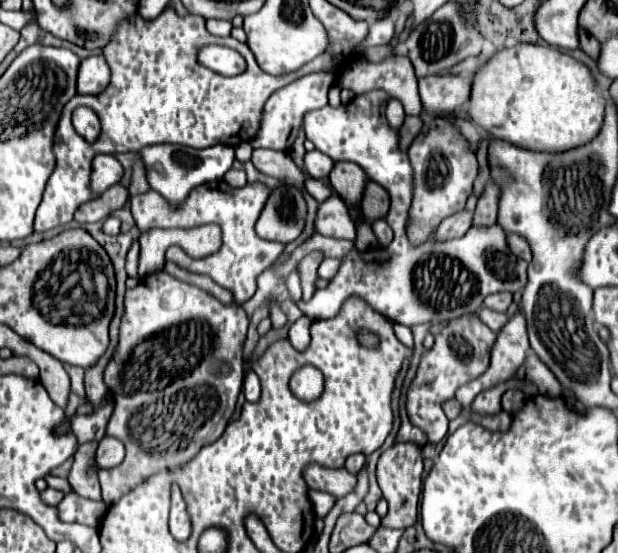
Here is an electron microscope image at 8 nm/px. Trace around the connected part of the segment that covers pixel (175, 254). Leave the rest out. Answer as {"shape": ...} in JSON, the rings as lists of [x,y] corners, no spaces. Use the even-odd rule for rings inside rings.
{"shape":[[[213,180],[193,188],[191,194],[183,200],[183,204],[179,204],[179,208],[173,208],[155,190],[133,196],[131,212],[139,232],[147,232],[153,228],[195,228],[203,224],[219,224],[223,230],[223,246],[215,254],[195,260],[187,256],[181,248],[169,248],[165,252],[165,260],[171,260],[189,272],[207,274],[219,286],[225,288],[257,288],[255,284],[257,276],[265,268],[269,268],[285,250],[285,244],[261,240],[255,232],[255,222],[269,198],[269,192],[271,190],[263,182],[253,182],[253,184],[245,184],[243,188],[233,188],[225,180]]]}

